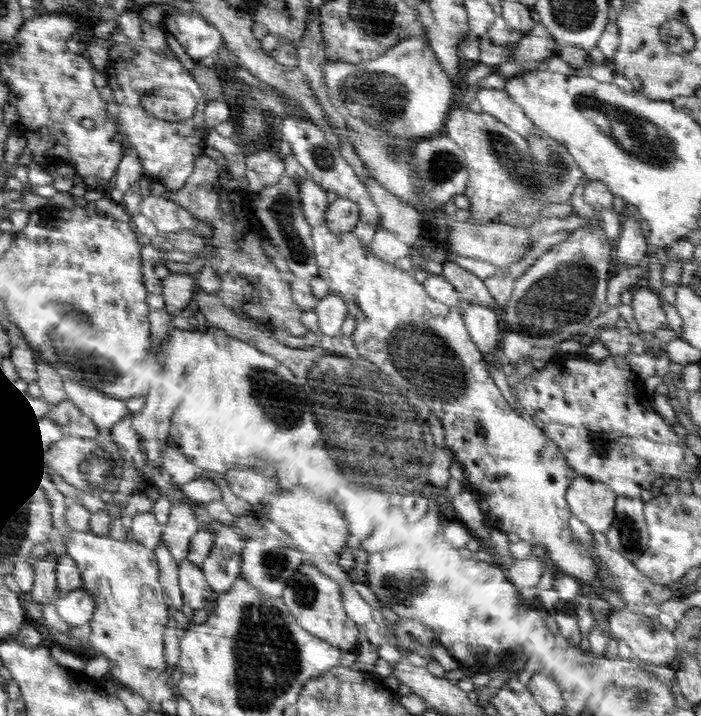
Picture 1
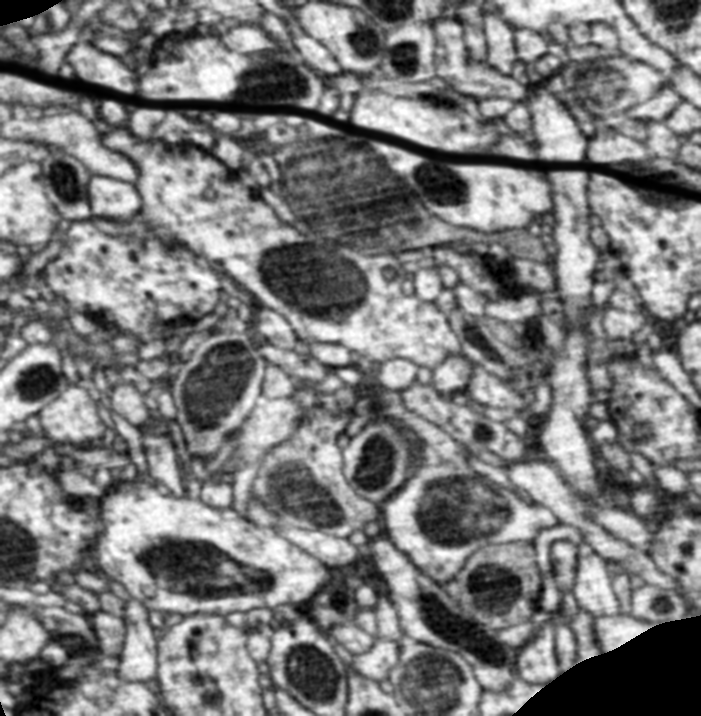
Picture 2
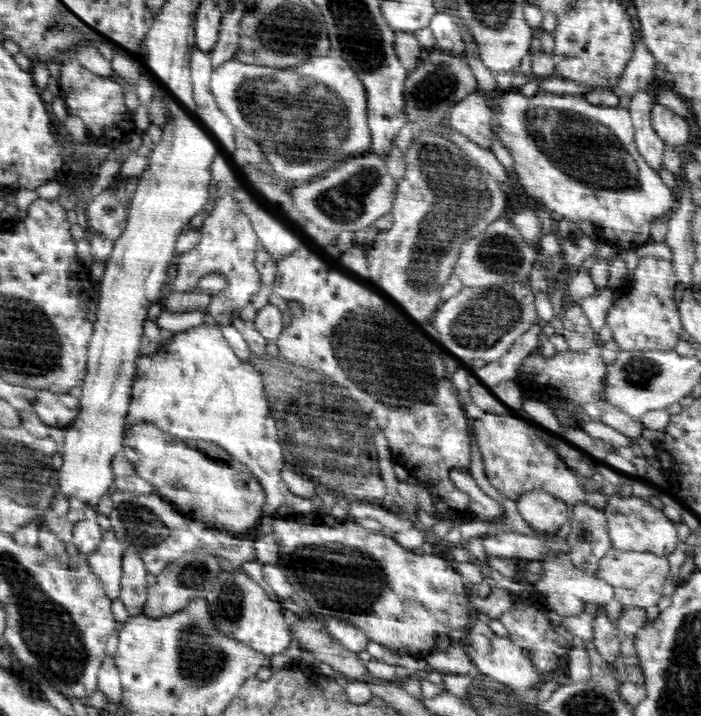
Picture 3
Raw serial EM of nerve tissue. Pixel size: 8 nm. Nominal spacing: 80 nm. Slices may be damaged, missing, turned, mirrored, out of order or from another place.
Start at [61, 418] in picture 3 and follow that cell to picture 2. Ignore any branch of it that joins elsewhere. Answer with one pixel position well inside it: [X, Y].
[607, 147]

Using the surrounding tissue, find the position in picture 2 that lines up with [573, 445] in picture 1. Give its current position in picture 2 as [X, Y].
[151, 253]

